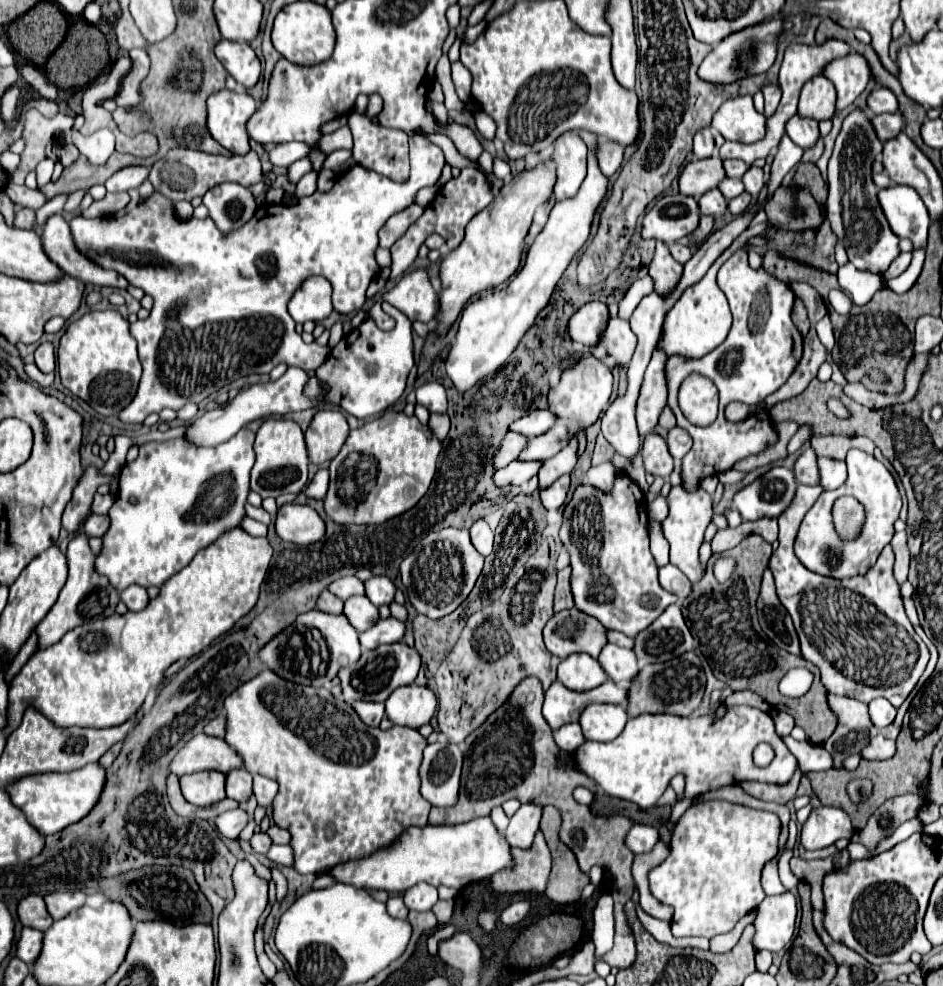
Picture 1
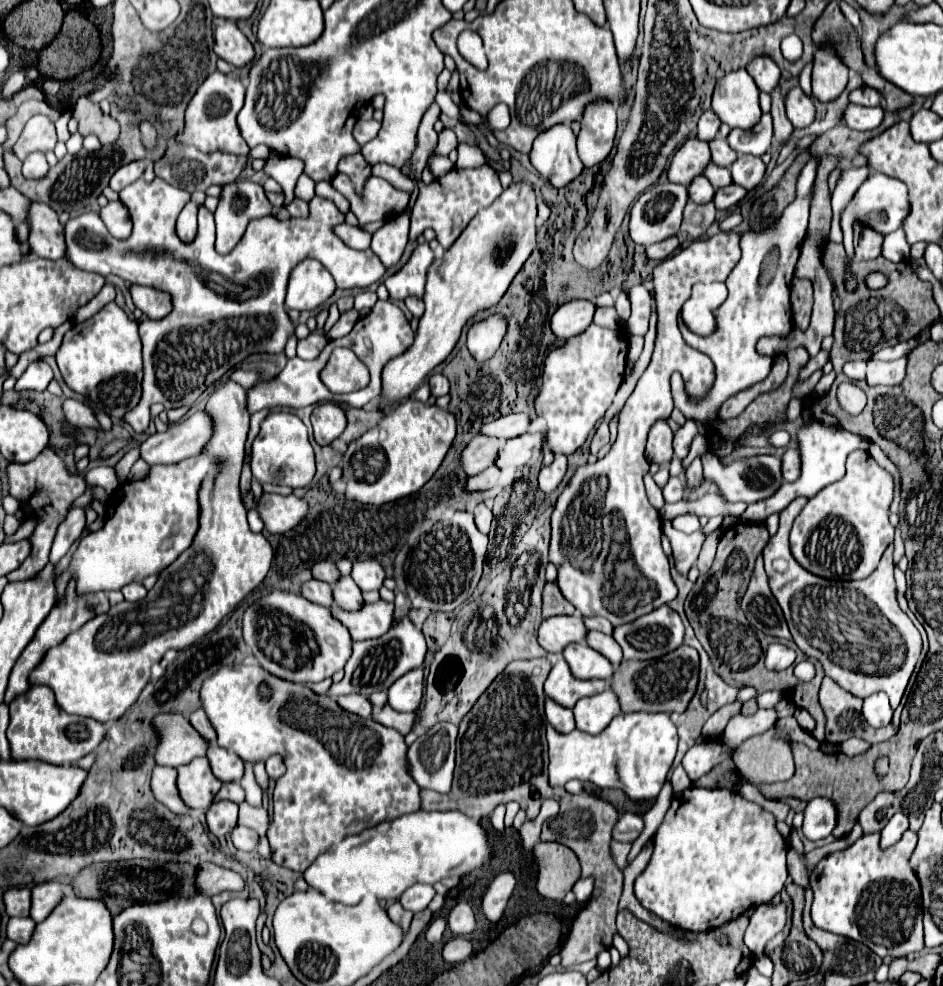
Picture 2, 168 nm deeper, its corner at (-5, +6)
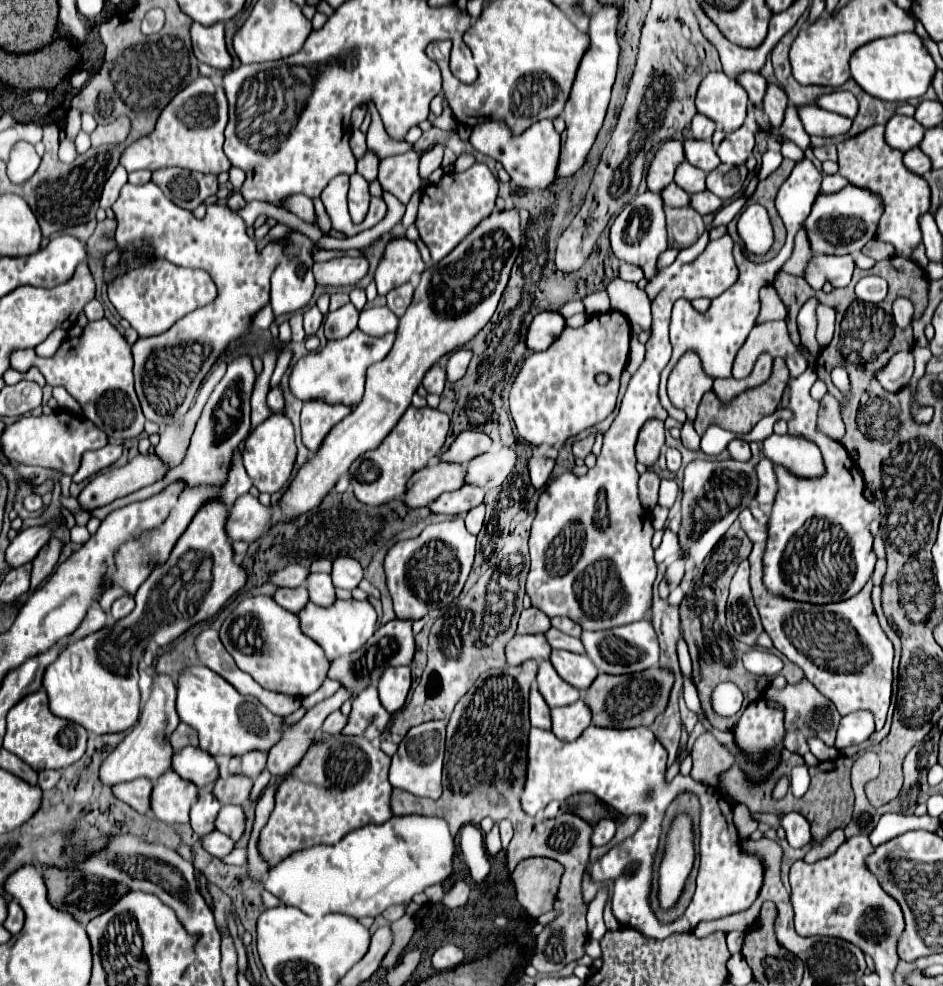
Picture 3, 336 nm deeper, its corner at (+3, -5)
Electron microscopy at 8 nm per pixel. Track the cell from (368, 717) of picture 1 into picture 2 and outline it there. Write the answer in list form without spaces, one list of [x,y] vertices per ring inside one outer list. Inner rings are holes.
[[[348,694],[348,696],[340,696],[338,698],[338,706],[346,712],[352,712],[356,716],[362,716],[362,718],[370,718],[372,714],[372,704],[366,696],[362,694]]]

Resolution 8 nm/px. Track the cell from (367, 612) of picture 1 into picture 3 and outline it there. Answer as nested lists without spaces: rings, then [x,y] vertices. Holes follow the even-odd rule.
[[[324,573],[308,575],[308,593],[310,593],[310,601],[322,607],[330,607],[336,601],[336,589],[332,585],[332,579],[330,575]]]

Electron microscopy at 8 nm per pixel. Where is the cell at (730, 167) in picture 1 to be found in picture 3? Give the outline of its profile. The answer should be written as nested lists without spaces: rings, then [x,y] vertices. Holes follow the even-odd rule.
[[[688,139],[688,141],[684,141],[684,151],[686,151],[688,163],[706,171],[706,173],[714,171],[720,165],[720,157],[716,155],[716,149],[714,149],[712,141]]]

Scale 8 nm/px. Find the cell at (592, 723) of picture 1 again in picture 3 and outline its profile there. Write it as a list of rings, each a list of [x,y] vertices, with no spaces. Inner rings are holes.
[[[580,699],[578,703],[552,709],[552,731],[562,741],[578,739],[592,725],[592,711]]]

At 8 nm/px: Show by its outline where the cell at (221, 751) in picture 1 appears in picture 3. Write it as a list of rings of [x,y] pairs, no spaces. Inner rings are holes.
[[[154,675],[152,695],[146,701],[138,725],[124,737],[124,741],[108,755],[108,759],[100,767],[100,781],[104,785],[116,785],[124,781],[132,781],[138,777],[146,777],[156,781],[164,771],[170,769],[174,749],[170,745],[170,735],[178,727],[180,719],[176,715],[176,687],[168,675]]]

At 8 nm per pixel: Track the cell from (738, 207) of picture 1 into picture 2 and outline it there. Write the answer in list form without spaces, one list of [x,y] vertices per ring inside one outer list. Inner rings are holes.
[[[730,184],[730,186],[718,188],[712,202],[716,204],[716,208],[726,210],[726,208],[730,208],[730,206],[736,206],[744,196],[746,196],[746,190],[744,190],[744,188],[740,188],[738,184]]]

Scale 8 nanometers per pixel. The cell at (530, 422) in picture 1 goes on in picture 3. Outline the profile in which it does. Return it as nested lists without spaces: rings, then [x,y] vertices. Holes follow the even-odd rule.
[[[462,431],[454,439],[454,443],[450,445],[450,449],[440,455],[440,459],[442,461],[452,461],[452,463],[466,465],[474,457],[490,451],[492,443],[494,441],[486,433],[480,433],[480,431]]]

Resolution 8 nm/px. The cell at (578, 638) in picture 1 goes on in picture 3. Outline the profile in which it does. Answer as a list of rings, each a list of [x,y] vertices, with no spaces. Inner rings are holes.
[[[544,633],[536,635],[516,635],[508,647],[506,647],[506,659],[508,665],[520,665],[528,659],[548,659],[552,653],[552,647],[548,647],[548,641],[544,639]]]

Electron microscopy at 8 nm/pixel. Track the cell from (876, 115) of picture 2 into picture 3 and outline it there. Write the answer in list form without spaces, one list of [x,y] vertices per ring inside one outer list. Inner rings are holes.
[[[798,107],[802,125],[808,135],[820,135],[820,137],[836,137],[846,133],[852,127],[852,119],[840,117],[836,113],[824,111],[820,107]]]

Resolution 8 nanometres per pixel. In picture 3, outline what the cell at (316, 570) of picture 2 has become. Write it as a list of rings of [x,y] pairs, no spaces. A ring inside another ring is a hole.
[[[288,565],[270,577],[270,581],[278,587],[300,587],[306,583],[306,579],[308,579],[308,569],[300,565]]]

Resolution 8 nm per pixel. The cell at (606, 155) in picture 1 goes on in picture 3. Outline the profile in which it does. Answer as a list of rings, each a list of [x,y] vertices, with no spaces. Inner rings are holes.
[[[600,7],[590,17],[590,49],[582,57],[582,63],[578,67],[578,75],[570,93],[570,99],[566,103],[566,109],[562,113],[566,121],[566,135],[562,133],[562,153],[560,153],[560,165],[558,165],[558,177],[570,177],[574,175],[584,163],[586,157],[596,141],[596,135],[602,127],[608,101],[610,101],[610,89],[614,85],[616,67],[618,67],[618,37],[616,37],[616,25],[618,25],[618,9],[616,7]]]

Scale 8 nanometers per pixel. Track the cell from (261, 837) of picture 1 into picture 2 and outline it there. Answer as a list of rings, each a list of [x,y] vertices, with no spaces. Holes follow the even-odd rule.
[[[244,826],[232,828],[230,838],[232,838],[232,844],[238,850],[244,850],[244,852],[256,850],[256,846],[258,846],[258,834],[254,830],[250,830],[250,828],[244,828]]]

